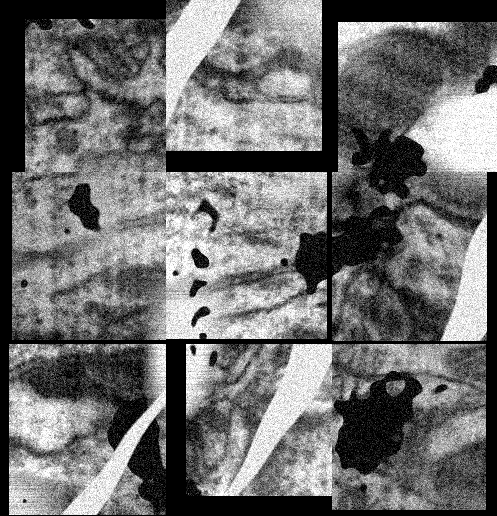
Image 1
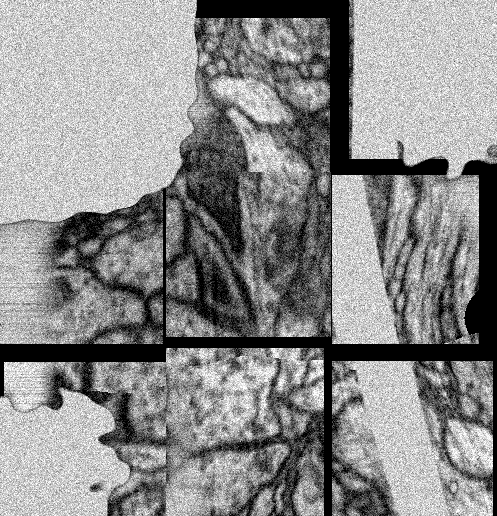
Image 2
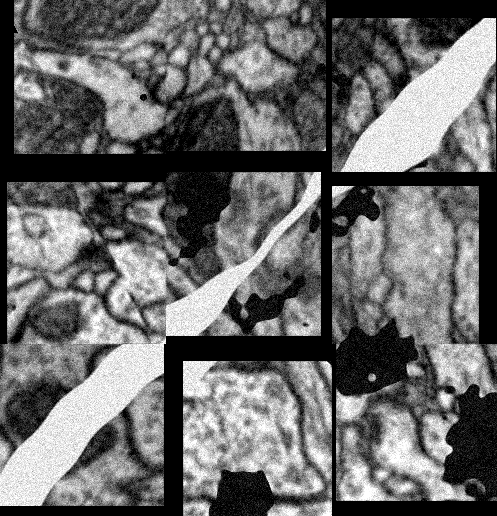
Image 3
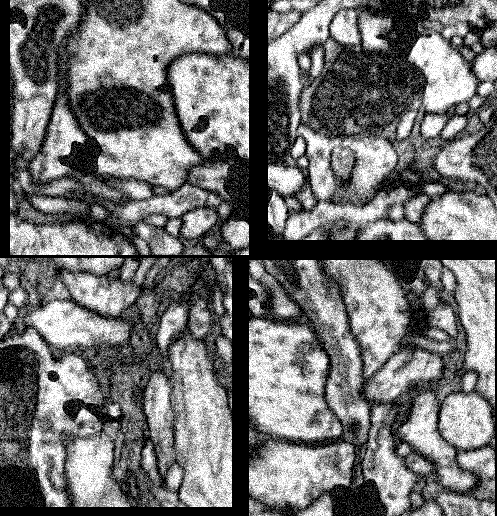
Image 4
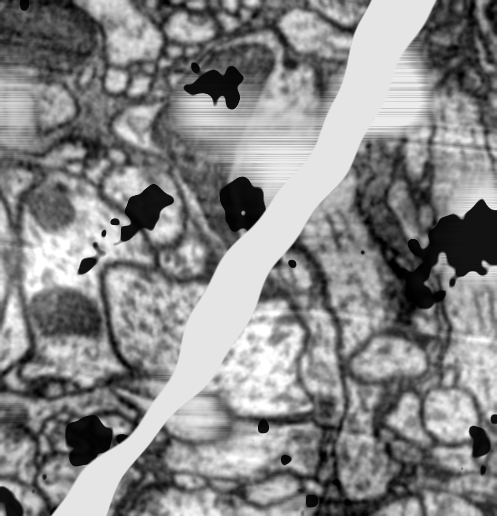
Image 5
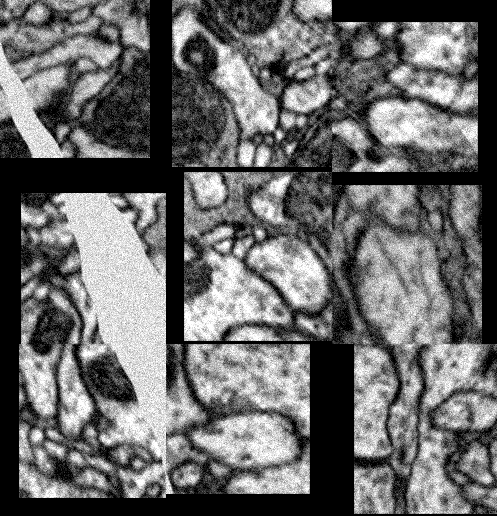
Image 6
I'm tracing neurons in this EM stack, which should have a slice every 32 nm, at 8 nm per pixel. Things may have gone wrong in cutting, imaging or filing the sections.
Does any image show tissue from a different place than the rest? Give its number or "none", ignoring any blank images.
1

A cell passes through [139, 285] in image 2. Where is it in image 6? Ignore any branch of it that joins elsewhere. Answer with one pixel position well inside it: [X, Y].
[289, 263]

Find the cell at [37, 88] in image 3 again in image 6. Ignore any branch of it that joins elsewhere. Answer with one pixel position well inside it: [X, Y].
[134, 28]

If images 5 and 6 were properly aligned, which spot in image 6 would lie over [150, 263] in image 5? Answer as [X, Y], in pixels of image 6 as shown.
[283, 323]

